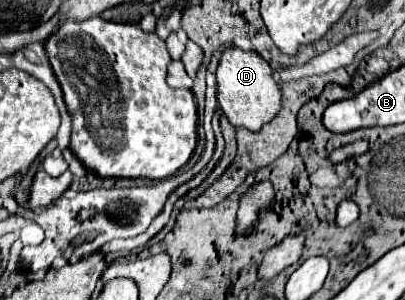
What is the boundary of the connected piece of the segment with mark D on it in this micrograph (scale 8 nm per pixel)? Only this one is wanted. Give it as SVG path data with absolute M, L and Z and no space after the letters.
M238 47L224 51L216 71L218 81L216 97L222 113L234 127L260 131L278 115L278 111L282 109L282 91L272 75L274 71L270 63L266 63L256 51L244 51Z

